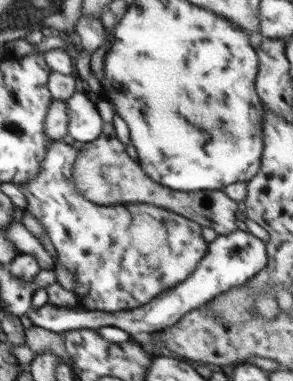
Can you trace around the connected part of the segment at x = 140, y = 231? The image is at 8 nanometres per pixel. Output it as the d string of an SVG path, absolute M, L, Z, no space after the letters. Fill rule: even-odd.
M49 144L40 161L38 176L20 183L19 188L27 198L26 211L38 217L57 251L59 264L73 275L73 293L78 305L98 312L135 310L186 281L207 253L209 243L201 236L202 226L186 216L148 203L99 205L85 199L74 188L72 178L77 154L78 150L71 144Z

